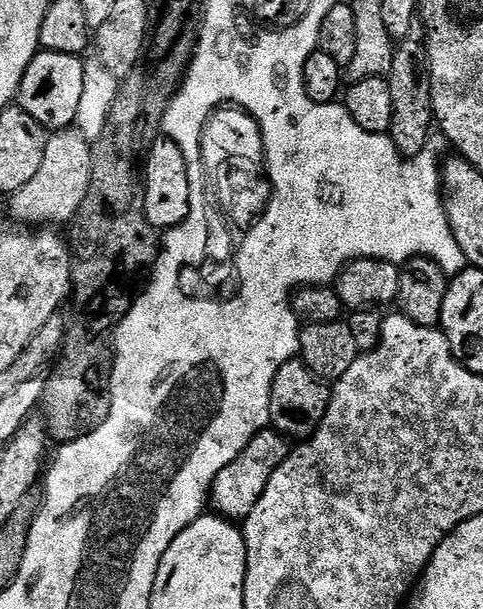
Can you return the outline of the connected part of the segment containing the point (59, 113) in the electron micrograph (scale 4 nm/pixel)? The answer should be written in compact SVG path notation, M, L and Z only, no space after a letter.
M40 50L33 57L29 69L25 69L25 77L21 81L17 96L18 106L23 107L25 113L29 113L29 117L47 128L48 132L68 130L77 117L77 105L81 105L85 81L84 66L84 60L80 56Z

